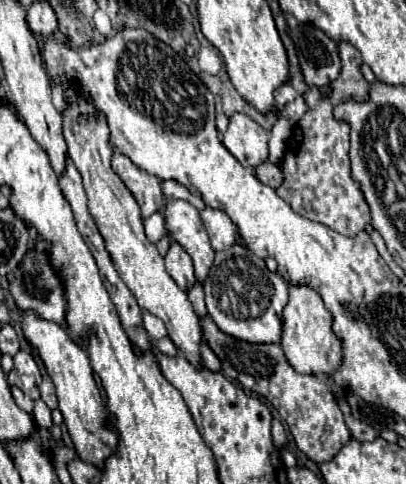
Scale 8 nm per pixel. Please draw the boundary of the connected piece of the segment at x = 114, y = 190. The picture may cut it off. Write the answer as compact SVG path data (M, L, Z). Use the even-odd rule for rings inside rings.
M72 88L66 90L66 100L68 110L62 114L62 118L64 118L64 138L68 144L68 154L76 164L78 172L82 174L90 214L96 220L96 226L106 242L106 250L110 252L116 272L134 294L138 306L158 316L166 324L168 338L176 344L178 354L190 360L190 364L194 364L196 368L202 368L200 318L194 312L186 292L182 292L166 272L164 258L158 254L156 246L150 244L150 240L146 240L144 220L140 216L138 202L134 200L132 192L124 186L124 182L118 178L118 174L114 174L114 170L110 168L114 148L108 142L106 120L102 118L102 114L96 114L88 102L80 100Z

